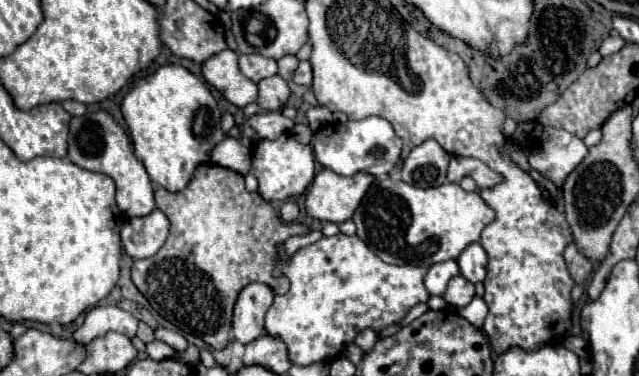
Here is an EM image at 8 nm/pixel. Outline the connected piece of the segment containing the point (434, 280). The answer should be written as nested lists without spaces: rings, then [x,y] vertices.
[[[443,261],[443,263],[435,263],[429,267],[427,277],[425,277],[425,287],[431,295],[443,295],[447,289],[449,279],[453,279],[455,275],[459,275],[459,265],[457,261]]]

